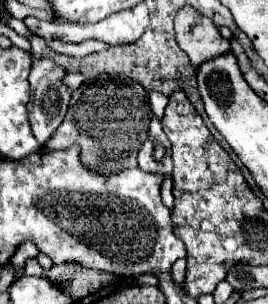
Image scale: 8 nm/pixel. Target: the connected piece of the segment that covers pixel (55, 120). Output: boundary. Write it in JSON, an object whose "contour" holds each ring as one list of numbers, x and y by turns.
{"contour":[[39,58,33,60,33,68,29,74,29,84,31,84,31,100,29,100,29,122,31,122,31,130,35,134,35,138,39,140,39,144,45,144,51,134,61,126,69,100,71,100,71,90,69,86,63,82,63,78,67,76,67,70,59,64,55,64,51,58]]}

